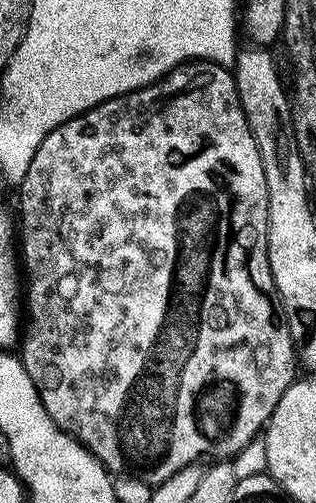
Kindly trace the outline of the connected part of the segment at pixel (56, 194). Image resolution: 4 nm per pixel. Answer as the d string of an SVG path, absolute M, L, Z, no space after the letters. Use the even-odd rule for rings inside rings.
M188 61L188 62L186 62L186 63L180 63L180 64L179 64L179 66L178 66L178 67L175 67L175 68L173 68L173 69L172 69L172 71L169 71L169 72L167 72L167 74L166 74L166 75L164 75L164 76L163 76L163 78L162 78L162 79L160 79L160 80L158 80L158 81L152 81L152 82L150 82L150 83L148 83L148 84L147 84L147 86L146 86L146 87L138 87L138 89L137 89L137 90L136 90L136 91L130 91L130 92L129 92L129 93L125 93L125 94L124 94L124 95L118 95L118 96L117 96L117 97L113 97L113 98L112 98L112 99L106 99L106 101L105 101L105 102L103 102L103 103L98 103L98 105L96 105L96 107L94 107L94 108L93 108L93 109L89 109L89 110L88 110L88 111L86 111L86 112L85 112L85 113L81 113L81 114L80 114L80 115L78 115L78 116L77 116L77 117L73 117L73 118L72 118L72 119L70 119L70 120L69 120L69 121L65 121L65 122L64 122L64 123L63 123L63 124L61 124L61 125L60 125L60 126L59 126L59 127L58 127L58 128L57 128L57 129L53 129L53 133L49 133L49 137L45 137L45 141L41 141L41 145L40 145L40 146L39 146L39 148L38 148L38 149L37 149L37 153L33 153L33 161L29 161L29 169L28 169L28 170L27 170L27 172L26 172L26 173L25 173L25 177L24 177L24 178L23 178L23 182L22 182L22 183L20 183L20 184L18 184L18 187L17 187L17 191L19 191L19 215L18 215L18 211L17 211L17 251L18 251L18 254L19 254L19 255L20 255L20 256L21 256L21 271L22 271L22 274L23 274L23 275L24 275L24 276L25 276L25 314L24 314L24 315L23 315L23 316L22 316L22 319L21 319L21 342L20 342L20 343L19 343L19 344L18 344L18 347L17 347L17 354L18 354L18 356L19 356L19 358L20 358L20 359L22 359L22 361L23 361L23 368L24 368L24 369L25 369L25 373L29 373L29 377L30 377L30 378L31 378L31 380L32 380L32 381L33 381L33 385L34 385L34 386L35 386L35 388L36 388L36 389L37 389L37 393L38 393L38 394L39 394L39 396L40 396L40 397L41 397L41 401L42 401L42 402L43 402L43 404L44 404L44 405L45 405L45 409L46 409L46 410L47 410L47 412L48 412L48 413L49 413L49 417L50 417L50 418L51 418L51 420L53 420L53 421L54 421L54 422L55 422L55 424L56 424L56 425L57 425L57 426L58 426L58 427L59 427L59 428L61 428L61 430L62 430L62 431L63 431L63 432L64 432L64 433L66 433L66 434L67 434L67 435L72 435L72 436L73 436L73 437L74 437L74 439L76 439L76 441L77 441L77 442L79 442L79 443L82 443L82 444L83 444L83 446L84 446L84 447L86 447L86 448L87 448L87 450L88 450L88 451L90 451L90 452L91 452L91 454L92 454L92 455L94 455L94 456L95 456L95 458L96 458L96 459L98 459L98 460L99 460L99 464L100 464L100 465L101 465L101 466L103 466L103 467L105 467L105 468L107 468L107 470L108 470L108 472L111 472L111 473L122 473L122 474L124 474L124 475L129 475L129 476L135 476L135 477L136 477L136 478L138 478L138 479L139 479L139 480L141 480L141 482L145 482L145 483L148 483L148 484L150 484L150 485L158 485L158 484L160 484L160 483L164 483L164 482L165 482L165 481L169 481L169 477L173 477L173 473L177 473L177 472L178 472L178 471L180 471L180 470L181 470L181 469L185 469L185 468L186 468L186 467L188 467L188 465L189 465L189 464L190 464L190 463L199 463L199 462L200 462L200 460L202 460L202 458L201 458L201 457L202 457L202 455L215 455L215 456L211 456L211 457L235 457L235 456L231 456L231 455L235 455L235 454L237 454L237 453L238 453L238 451L243 451L243 450L245 450L245 449L246 449L246 447L247 447L247 446L249 446L249 445L250 445L250 443L251 443L251 442L253 442L253 441L254 441L254 439L255 439L255 434L257 434L257 436L258 436L258 435L259 435L259 434L260 434L260 432L262 432L262 431L263 431L263 430L264 430L264 428L266 428L266 426L267 426L267 422L268 422L268 419L269 419L269 418L270 418L270 416L271 416L271 414L272 414L272 413L273 413L273 411L274 411L274 409L276 409L276 407L277 407L277 403L278 403L278 401L280 401L280 399L281 399L281 397L282 397L282 394L283 394L283 393L285 393L285 391L286 391L286 390L287 390L287 389L289 389L289 387L290 387L290 385L291 385L291 383L293 383L293 382L295 382L295 381L296 381L296 379L297 379L297 373L295 373L295 369L296 369L296 370L297 370L297 346L296 346L296 344L295 344L295 342L294 342L294 340L292 340L292 339L291 339L291 337L290 337L290 329L289 329L289 325L288 325L288 324L287 324L287 323L286 323L286 321L285 321L285 319L284 319L284 315L283 315L283 309L282 309L282 305L281 305L281 304L280 304L280 303L279 303L279 298L278 298L278 296L277 296L277 295L276 295L276 291L275 291L275 285L274 285L274 279L273 279L273 273L271 273L271 272L270 272L270 265L269 265L269 257L268 257L268 256L267 256L267 249L266 249L266 218L267 218L267 216L268 216L268 212L269 212L269 209L267 209L267 208L266 208L266 199L267 199L267 197L266 197L266 185L265 185L265 174L264 174L264 170L263 170L263 168L262 168L262 165L261 165L261 154L260 154L260 153L258 153L258 149L257 149L257 141L255 141L255 140L254 140L254 137L253 137L253 133L251 133L251 132L250 132L250 127L249 127L249 125L248 125L248 124L247 124L247 121L246 121L246 117L245 117L245 113L243 113L243 112L242 112L242 107L241 107L241 101L240 101L240 100L239 100L239 99L238 99L238 89L237 89L237 85L236 85L236 84L235 84L235 77L234 77L234 74L232 74L232 72L231 72L231 71L230 71L230 70L228 70L228 68L226 68L226 67L222 67L222 66L221 66L221 65L217 65L217 64L216 64L216 63L208 63L208 62L206 62L206 61Z

